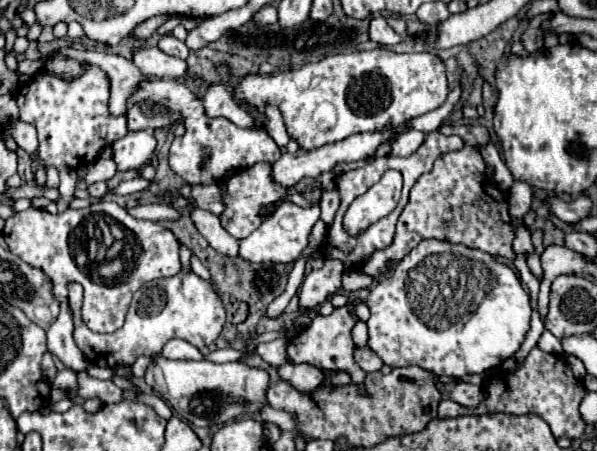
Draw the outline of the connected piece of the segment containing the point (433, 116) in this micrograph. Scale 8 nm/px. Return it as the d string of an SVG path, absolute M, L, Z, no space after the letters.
M456 86L456 88L448 94L446 102L444 102L440 108L432 110L432 112L428 112L428 114L424 114L424 116L420 116L420 118L412 118L412 126L408 126L408 130L412 130L412 128L414 128L414 130L420 130L420 132L424 132L424 134L438 130L438 126L442 124L442 120L452 112L454 104L460 100L462 92L464 92L464 86Z

